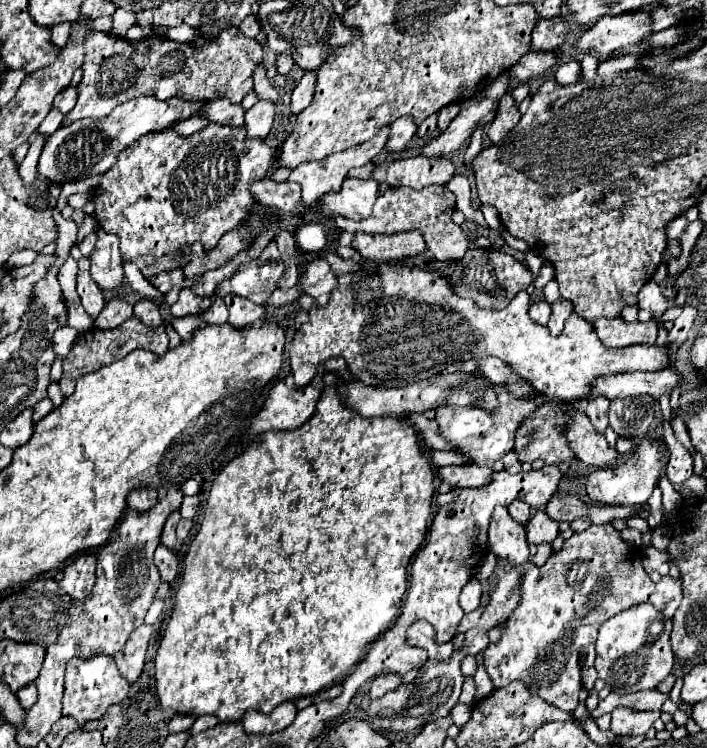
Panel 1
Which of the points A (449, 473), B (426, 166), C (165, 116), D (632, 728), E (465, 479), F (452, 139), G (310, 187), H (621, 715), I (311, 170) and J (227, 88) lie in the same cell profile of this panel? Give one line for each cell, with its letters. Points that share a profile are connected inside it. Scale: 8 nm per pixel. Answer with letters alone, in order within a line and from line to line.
A E
B
C
D H
F
G I
J

